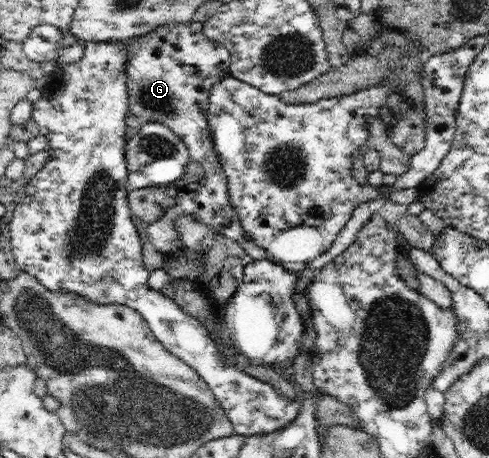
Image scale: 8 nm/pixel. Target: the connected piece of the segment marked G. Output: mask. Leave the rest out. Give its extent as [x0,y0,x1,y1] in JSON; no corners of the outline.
[126,23,266,260]

